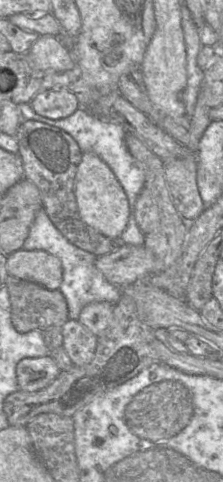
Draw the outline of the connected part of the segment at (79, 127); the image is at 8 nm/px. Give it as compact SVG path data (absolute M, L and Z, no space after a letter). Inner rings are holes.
M29 104L16 105L21 108L22 117L25 120L33 120L56 126L70 134L83 152L91 152L101 158L115 174L127 195L131 208L133 208L135 201L145 185L147 174L129 152L125 143L128 131L121 123L105 120L99 116L90 114L84 109L78 109L72 115L62 119L50 119L37 114Z

